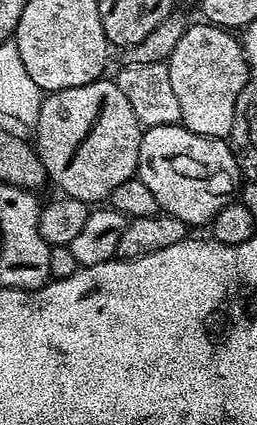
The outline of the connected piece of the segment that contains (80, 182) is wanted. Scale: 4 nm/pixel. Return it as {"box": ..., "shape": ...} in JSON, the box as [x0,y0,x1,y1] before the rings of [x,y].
{"box":[36,81,144,204],"shape":[[[106,81],[47,93],[36,123],[36,149],[47,179],[55,182],[65,197],[89,204],[109,199],[112,188],[138,173],[144,127],[136,120],[136,112],[132,112],[132,104],[120,92],[117,81]]]}

